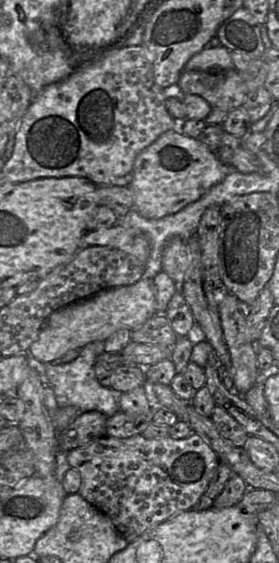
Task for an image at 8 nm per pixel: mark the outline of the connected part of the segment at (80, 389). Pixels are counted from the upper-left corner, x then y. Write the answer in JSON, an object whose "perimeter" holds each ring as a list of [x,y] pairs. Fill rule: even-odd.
{"perimeter":[[[100,342],[96,345],[94,343],[89,343],[80,350],[79,356],[70,363],[59,365],[43,363],[45,377],[54,391],[60,407],[73,406],[82,413],[98,411],[108,418],[120,411],[115,400],[115,393],[119,391],[102,386],[95,376],[94,366],[98,356],[103,352],[104,342]]]}

